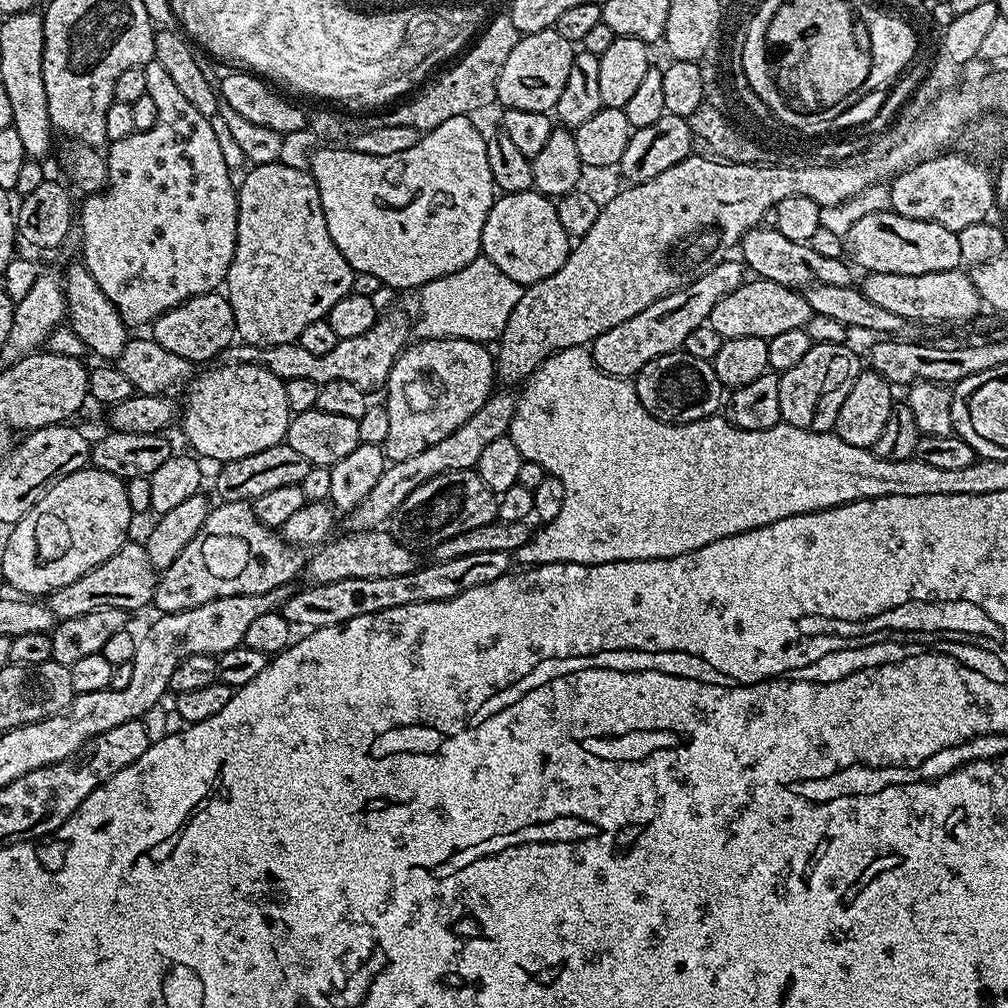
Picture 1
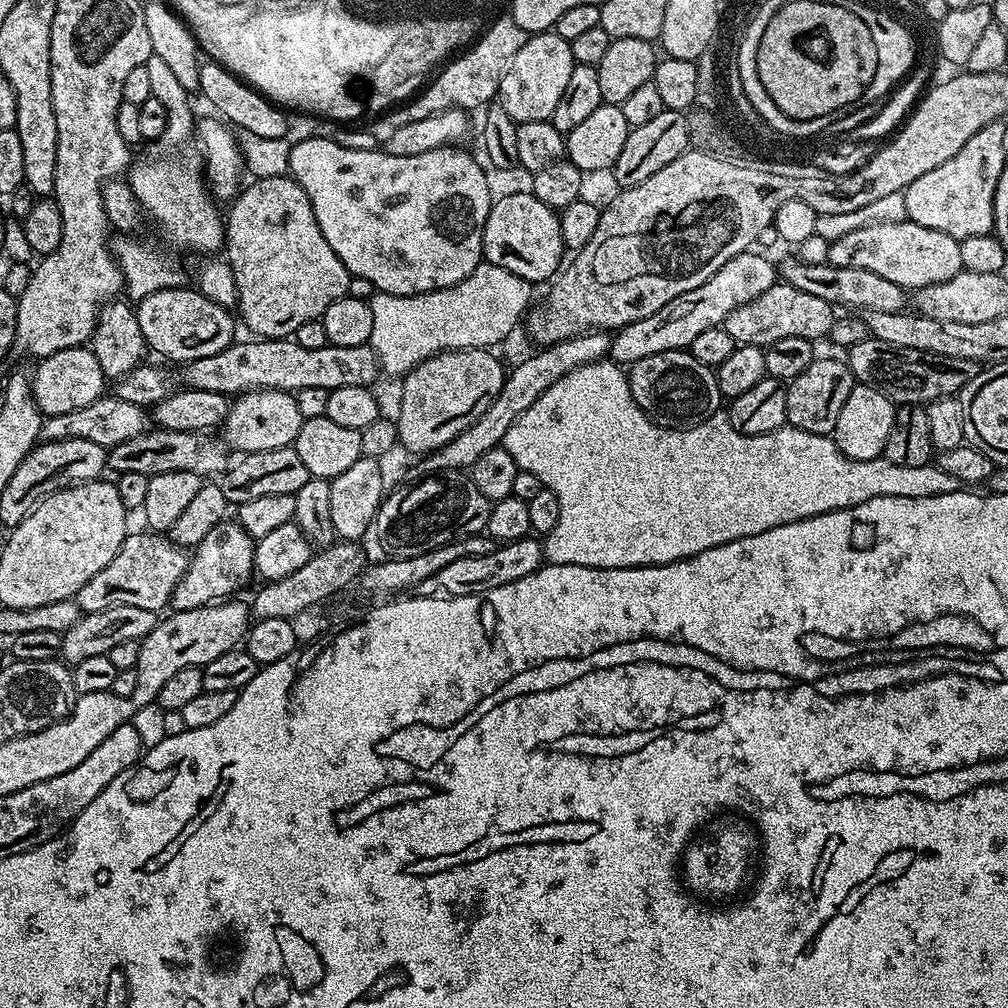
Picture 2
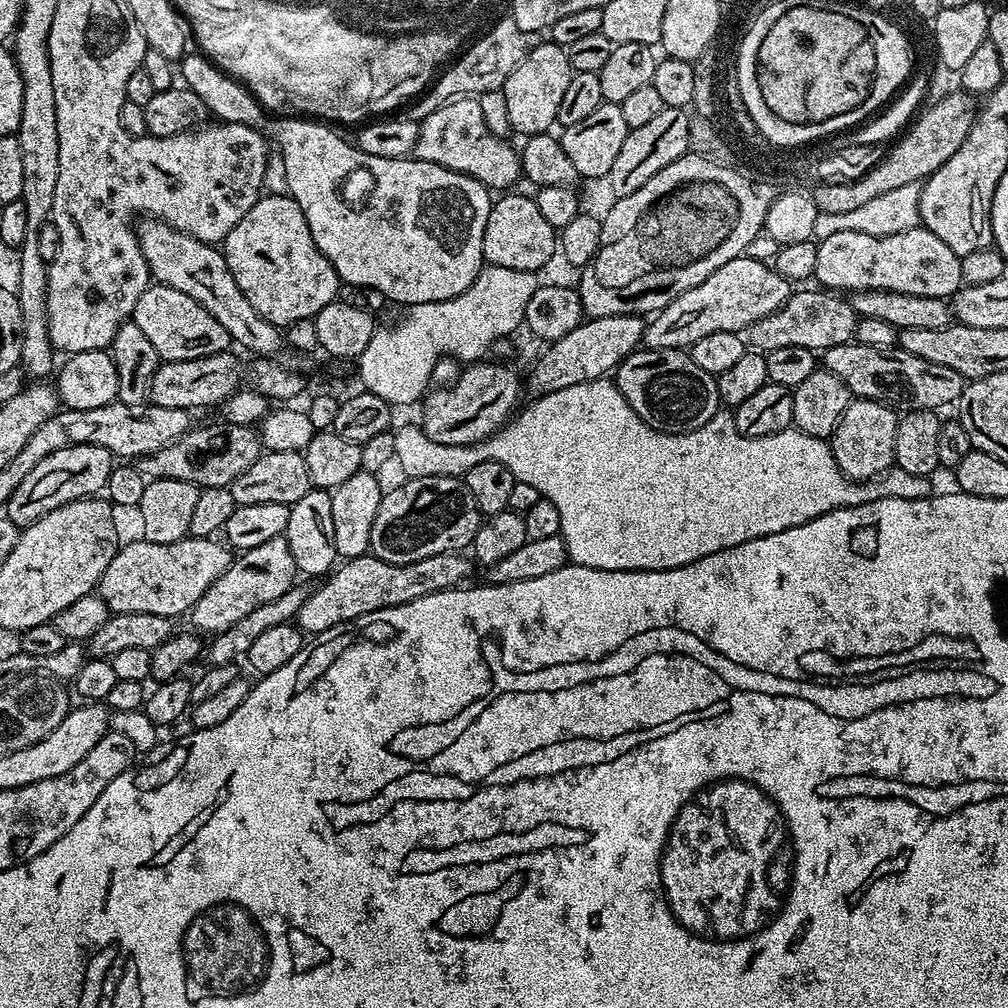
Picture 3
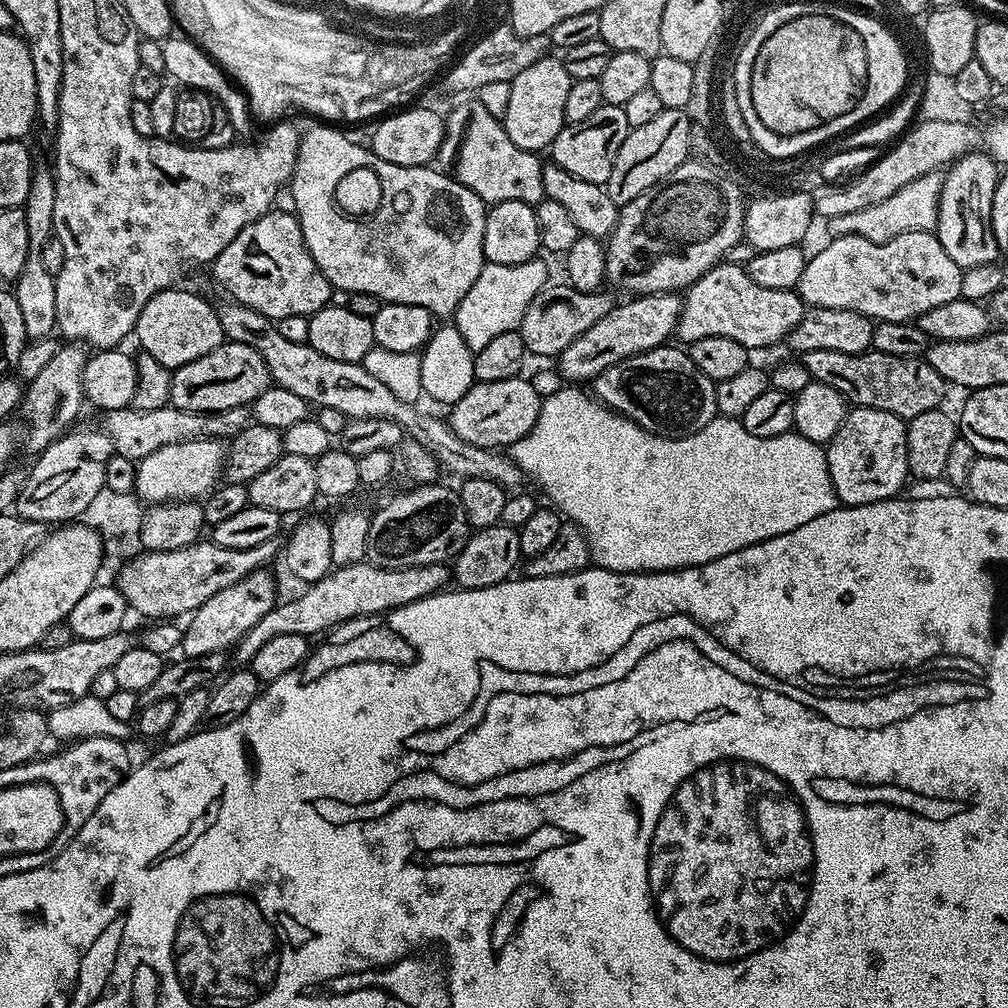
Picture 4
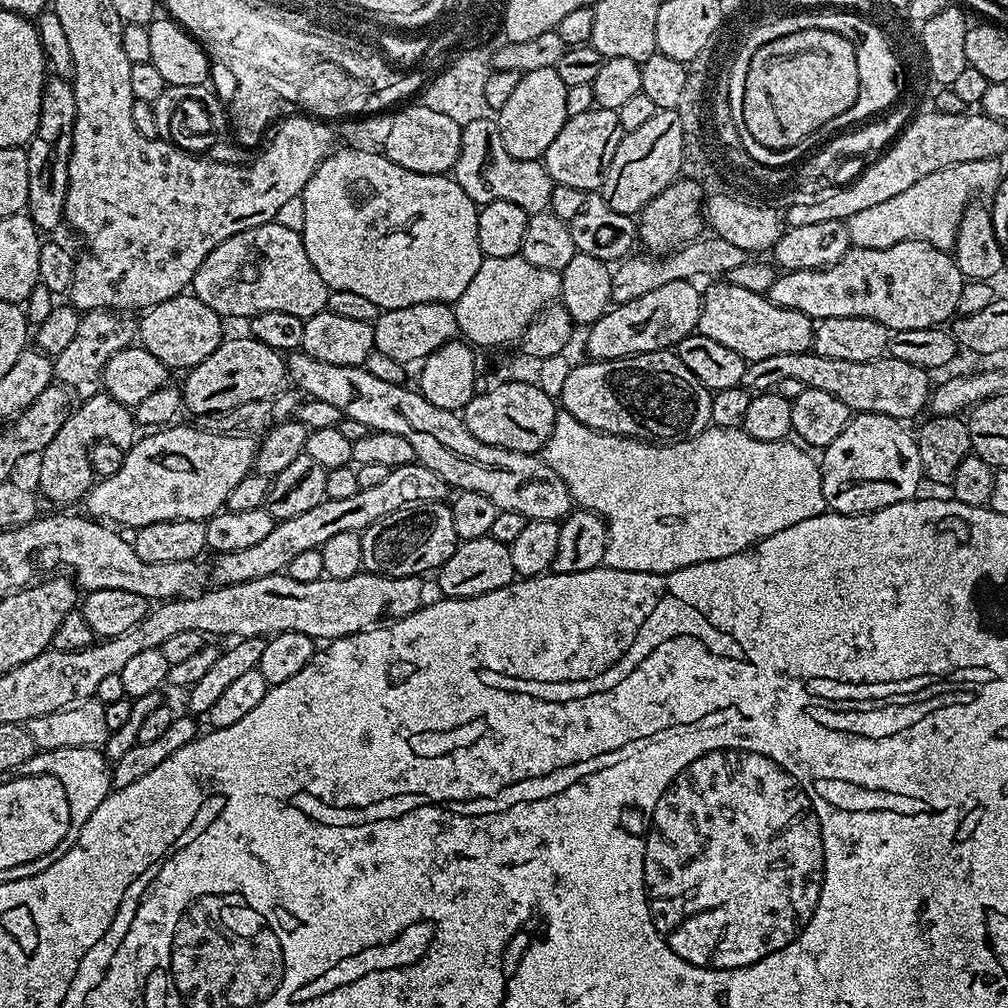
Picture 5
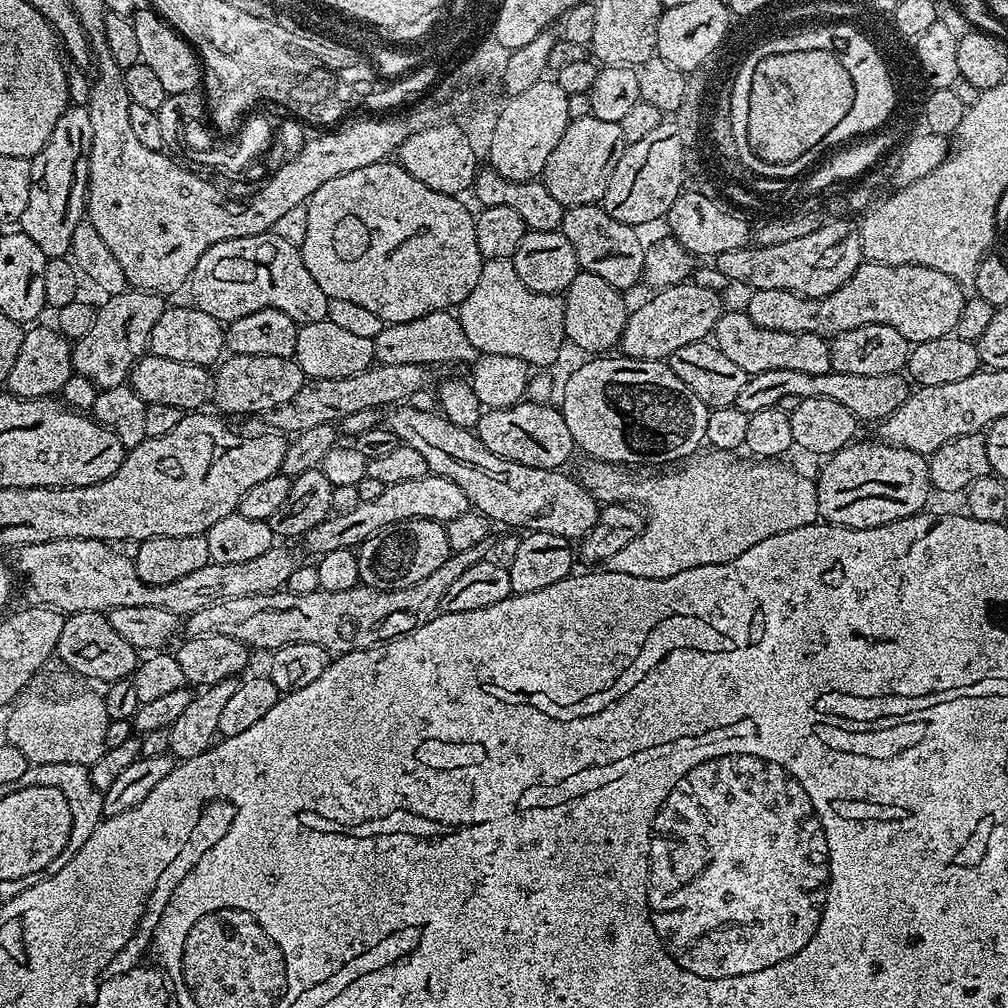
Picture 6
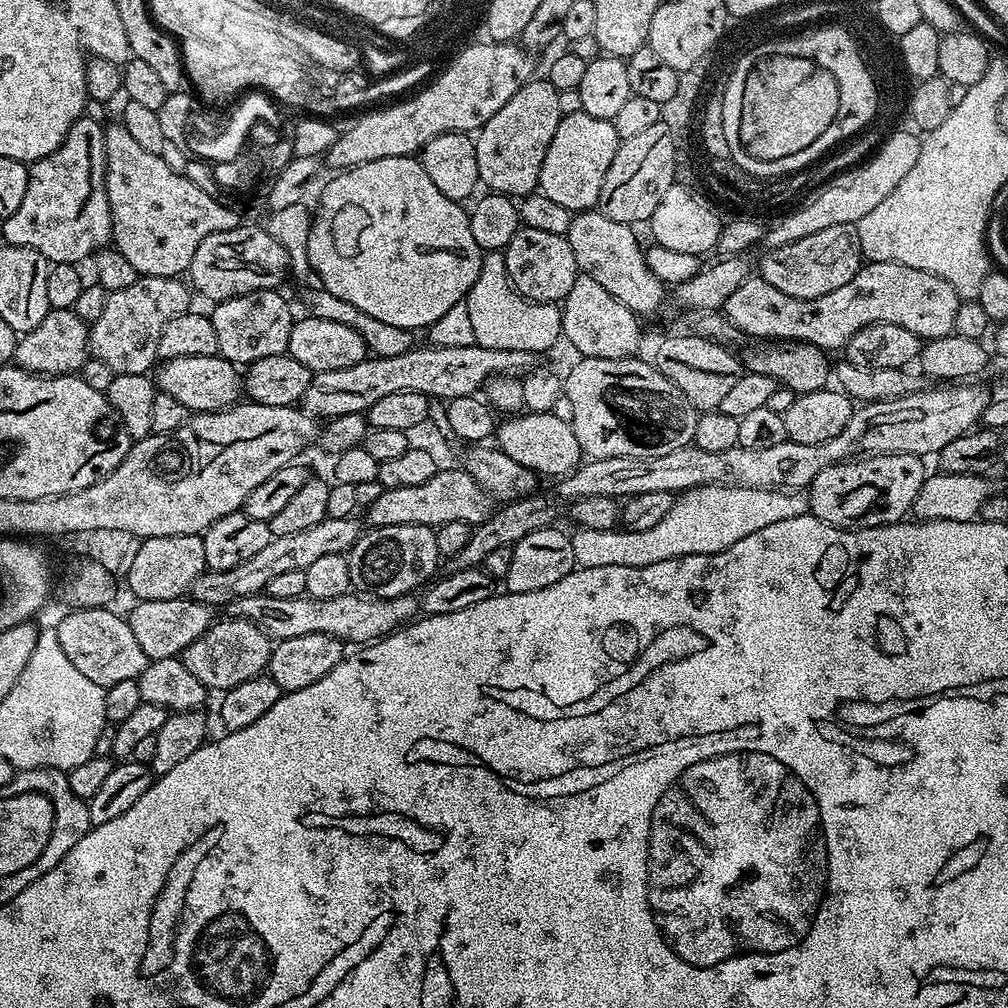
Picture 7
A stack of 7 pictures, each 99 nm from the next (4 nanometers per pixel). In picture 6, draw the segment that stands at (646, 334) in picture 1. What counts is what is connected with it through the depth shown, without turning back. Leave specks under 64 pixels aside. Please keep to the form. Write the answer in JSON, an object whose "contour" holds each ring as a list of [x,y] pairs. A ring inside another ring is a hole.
{"contour":[[[721,311],[714,327],[714,343],[716,347],[734,362],[745,374],[761,372],[770,368],[790,368],[799,372],[820,374],[831,369],[829,341],[821,333],[811,330],[788,331],[764,328],[755,324],[747,311]]]}

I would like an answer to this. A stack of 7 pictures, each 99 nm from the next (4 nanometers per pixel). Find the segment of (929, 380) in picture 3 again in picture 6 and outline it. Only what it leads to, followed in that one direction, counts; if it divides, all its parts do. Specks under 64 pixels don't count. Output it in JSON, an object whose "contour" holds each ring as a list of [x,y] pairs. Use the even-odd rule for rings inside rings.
{"contour":[[[770,368],[751,373],[740,387],[739,399],[752,400],[763,392],[789,392],[792,398],[801,396],[826,396],[834,398],[834,402],[842,402],[846,410],[856,415],[857,421],[873,420],[878,422],[893,411],[907,398],[910,384],[899,371],[884,374],[850,374],[831,370],[820,374],[799,372],[790,368]]]}

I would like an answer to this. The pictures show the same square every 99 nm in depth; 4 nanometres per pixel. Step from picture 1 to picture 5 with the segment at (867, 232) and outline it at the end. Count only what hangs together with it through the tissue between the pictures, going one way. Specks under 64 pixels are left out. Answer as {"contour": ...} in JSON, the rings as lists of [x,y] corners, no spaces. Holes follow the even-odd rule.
{"contour":[[[903,240],[882,250],[849,247],[848,253],[828,268],[785,271],[777,275],[774,286],[770,286],[766,295],[778,306],[797,308],[802,314],[811,316],[813,321],[857,316],[870,318],[886,326],[889,333],[894,333],[947,325],[957,315],[958,294],[962,294],[965,283],[966,277],[960,273],[955,259],[945,249],[935,248],[925,240]]]}

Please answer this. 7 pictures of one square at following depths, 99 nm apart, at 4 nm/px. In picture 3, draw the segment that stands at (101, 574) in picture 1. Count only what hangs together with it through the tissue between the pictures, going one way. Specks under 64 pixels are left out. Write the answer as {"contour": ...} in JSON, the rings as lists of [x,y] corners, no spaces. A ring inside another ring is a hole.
{"contour":[[[189,535],[169,544],[137,538],[125,548],[117,547],[110,566],[102,574],[98,594],[112,614],[162,614],[179,618],[196,605],[198,598],[232,565],[233,559],[233,553],[216,538]]]}

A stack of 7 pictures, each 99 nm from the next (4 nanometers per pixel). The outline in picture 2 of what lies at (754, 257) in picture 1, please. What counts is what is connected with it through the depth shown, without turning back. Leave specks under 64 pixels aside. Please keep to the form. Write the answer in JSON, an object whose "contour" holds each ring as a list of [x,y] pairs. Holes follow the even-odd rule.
{"contour":[[[792,258],[778,268],[783,283],[798,286],[798,290],[806,290],[806,294],[815,294],[817,298],[826,298],[833,306],[844,307],[844,310],[888,310],[890,312],[905,311],[904,296],[906,290],[887,278],[874,274],[874,270],[858,270],[857,267],[834,266],[833,264],[810,265],[798,258]]]}

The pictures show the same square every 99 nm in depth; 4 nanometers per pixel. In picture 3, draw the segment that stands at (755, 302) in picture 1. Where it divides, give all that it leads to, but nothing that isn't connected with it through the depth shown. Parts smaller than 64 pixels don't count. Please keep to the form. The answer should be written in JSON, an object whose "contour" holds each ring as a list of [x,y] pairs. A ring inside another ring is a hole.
{"contour":[[[832,290],[816,292],[793,291],[791,298],[774,314],[758,318],[746,329],[746,340],[755,351],[767,354],[782,346],[806,346],[813,350],[823,350],[830,346],[849,343],[856,334],[857,314],[851,303],[843,295]]]}

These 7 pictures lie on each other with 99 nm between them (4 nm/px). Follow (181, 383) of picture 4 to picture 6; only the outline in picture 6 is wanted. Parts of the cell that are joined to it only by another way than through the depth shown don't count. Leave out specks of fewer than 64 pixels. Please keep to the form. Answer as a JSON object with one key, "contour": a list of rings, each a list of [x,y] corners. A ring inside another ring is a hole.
{"contour":[[[237,352],[228,354],[215,365],[210,380],[210,396],[221,413],[244,412],[240,414],[267,414],[286,398],[298,394],[305,382],[304,371],[295,359],[283,356],[263,356],[257,352]],[[216,371],[216,372],[215,372]],[[252,411],[252,412],[248,412]]]}

